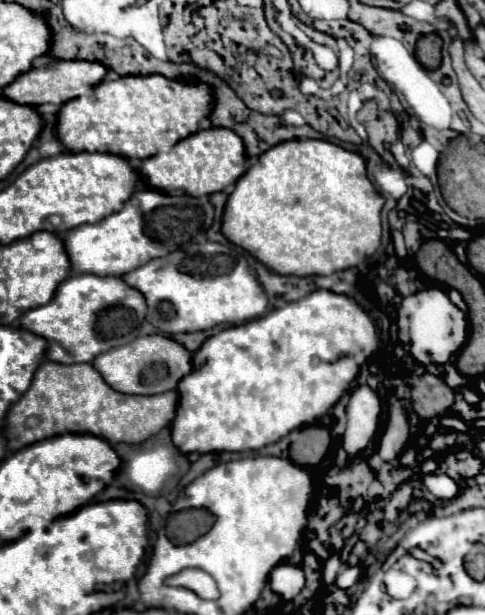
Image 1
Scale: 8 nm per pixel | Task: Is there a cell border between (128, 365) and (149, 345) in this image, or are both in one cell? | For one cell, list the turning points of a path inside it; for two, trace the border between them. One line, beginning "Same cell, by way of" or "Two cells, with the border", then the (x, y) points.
Same cell, by way of (140, 357)

